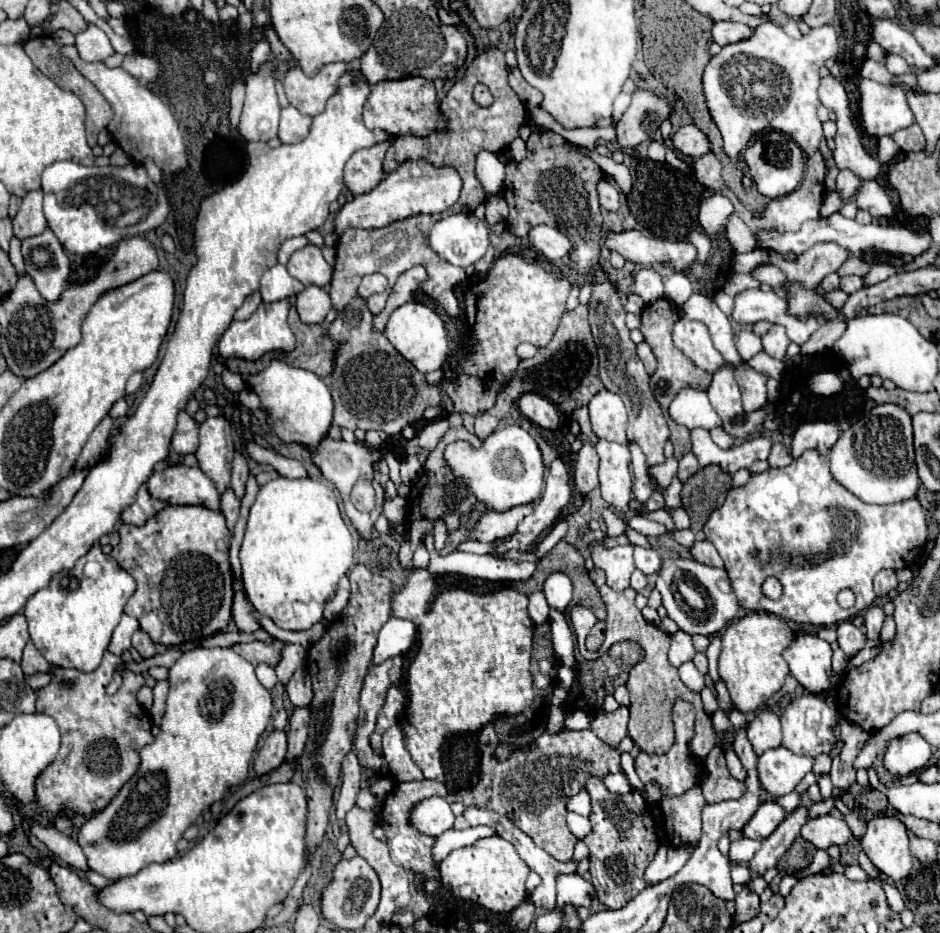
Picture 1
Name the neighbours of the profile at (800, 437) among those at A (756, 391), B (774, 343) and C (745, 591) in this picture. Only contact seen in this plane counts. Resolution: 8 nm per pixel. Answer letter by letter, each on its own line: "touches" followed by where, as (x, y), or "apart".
A: apart
B: apart
C: touches (811, 450)

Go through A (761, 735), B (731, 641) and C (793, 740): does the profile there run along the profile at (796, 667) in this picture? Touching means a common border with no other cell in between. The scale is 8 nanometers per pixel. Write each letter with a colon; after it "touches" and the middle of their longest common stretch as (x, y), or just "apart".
A: apart
B: touches (784, 650)
C: touches (812, 693)

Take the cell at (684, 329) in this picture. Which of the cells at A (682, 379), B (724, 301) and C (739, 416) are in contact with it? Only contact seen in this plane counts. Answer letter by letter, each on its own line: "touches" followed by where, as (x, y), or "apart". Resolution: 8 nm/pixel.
A: touches (683, 351)
B: apart
C: touches (719, 369)

